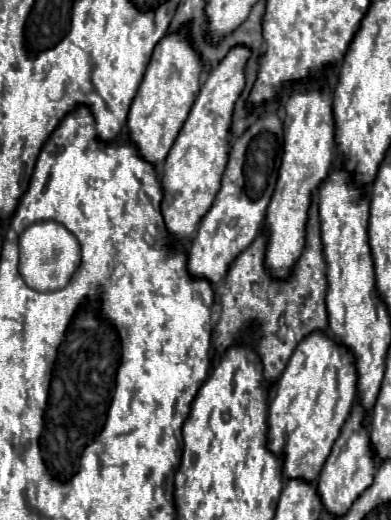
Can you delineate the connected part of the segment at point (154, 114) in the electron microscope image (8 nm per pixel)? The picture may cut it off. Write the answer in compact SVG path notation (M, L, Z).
M186 31L166 35L154 49L152 61L132 101L126 121L128 141L138 149L138 155L150 165L158 167L170 153L200 89L200 73L202 73L202 61L190 47Z

